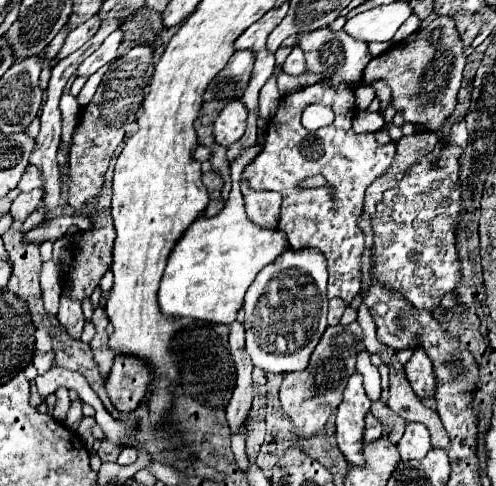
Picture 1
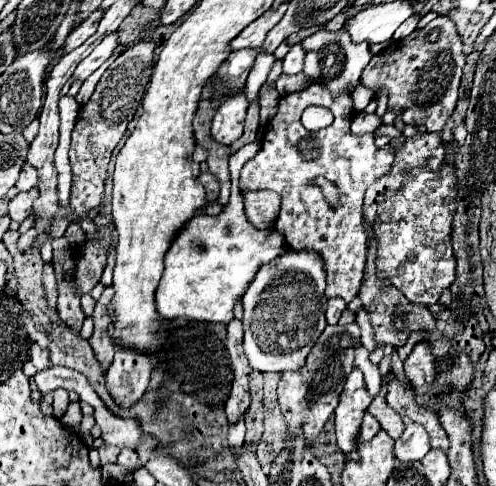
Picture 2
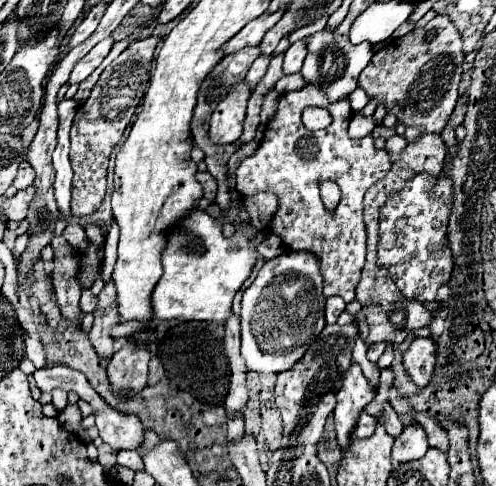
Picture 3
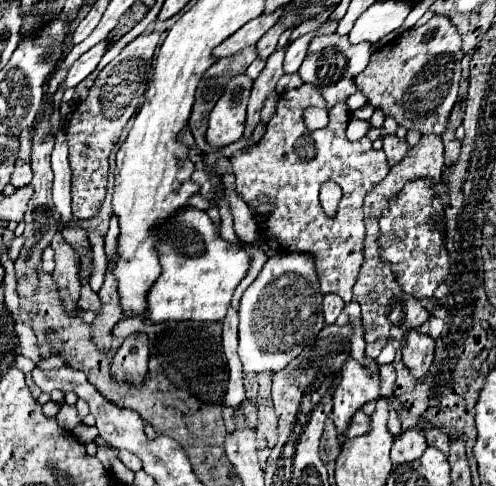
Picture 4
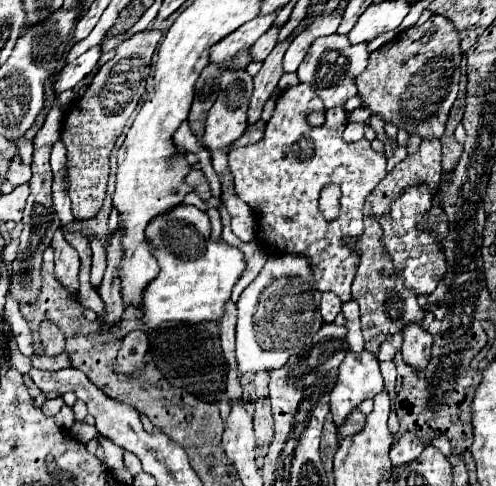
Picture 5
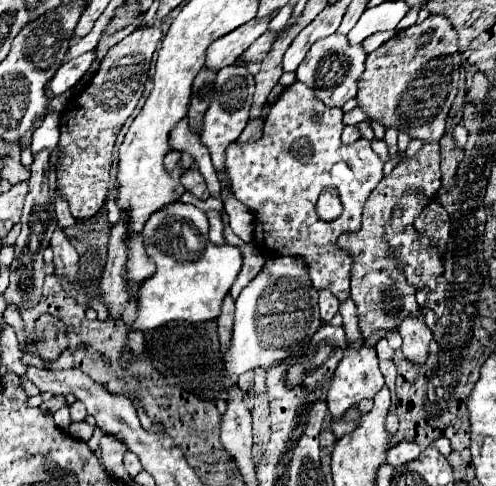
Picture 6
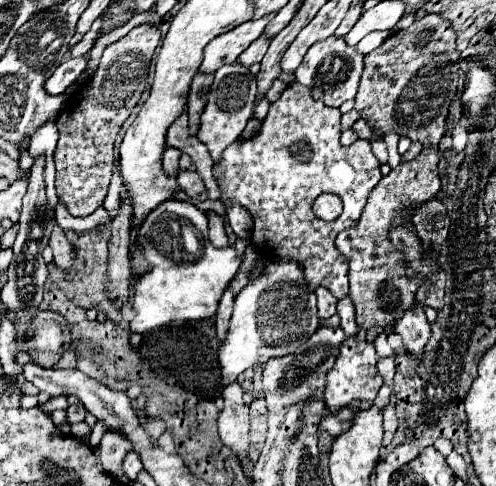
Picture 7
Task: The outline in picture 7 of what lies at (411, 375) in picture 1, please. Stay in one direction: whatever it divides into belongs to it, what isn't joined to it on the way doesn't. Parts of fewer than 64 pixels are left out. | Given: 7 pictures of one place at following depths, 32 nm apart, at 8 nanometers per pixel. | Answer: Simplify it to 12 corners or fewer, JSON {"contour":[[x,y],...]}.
{"contour":[[424,306],[404,312],[394,332],[406,352],[420,356],[430,338]]}

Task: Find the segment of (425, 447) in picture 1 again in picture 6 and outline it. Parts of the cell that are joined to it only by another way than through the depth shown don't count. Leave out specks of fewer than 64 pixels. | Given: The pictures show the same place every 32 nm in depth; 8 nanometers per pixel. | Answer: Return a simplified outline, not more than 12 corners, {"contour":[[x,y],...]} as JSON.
{"contour":[[400,442],[388,450],[388,464],[398,466],[418,458],[422,448]]}

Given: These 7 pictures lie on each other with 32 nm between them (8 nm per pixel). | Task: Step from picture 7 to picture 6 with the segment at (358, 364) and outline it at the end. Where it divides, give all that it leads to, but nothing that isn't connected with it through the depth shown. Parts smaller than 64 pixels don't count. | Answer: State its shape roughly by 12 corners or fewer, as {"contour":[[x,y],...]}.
{"contour":[[344,348],[328,388],[340,418],[384,386],[376,350]]}

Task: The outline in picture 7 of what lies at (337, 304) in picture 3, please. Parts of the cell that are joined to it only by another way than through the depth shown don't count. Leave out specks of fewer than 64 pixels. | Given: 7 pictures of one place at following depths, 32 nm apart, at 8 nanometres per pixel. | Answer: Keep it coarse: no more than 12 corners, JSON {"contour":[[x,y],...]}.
{"contour":[[316,288],[318,316],[336,312],[336,298],[326,288]]}

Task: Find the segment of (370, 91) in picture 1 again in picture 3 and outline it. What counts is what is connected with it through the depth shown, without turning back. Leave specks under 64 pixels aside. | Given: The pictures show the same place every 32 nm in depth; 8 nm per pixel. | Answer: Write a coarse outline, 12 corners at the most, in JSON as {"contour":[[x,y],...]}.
{"contour":[[356,88],[350,94],[350,106],[354,112],[368,104],[366,92]]}

